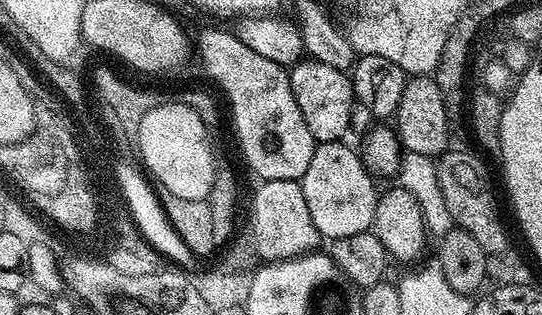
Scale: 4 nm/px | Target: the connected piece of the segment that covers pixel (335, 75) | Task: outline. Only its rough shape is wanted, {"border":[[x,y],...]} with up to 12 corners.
{"border":[[303,58],[293,98],[318,143],[350,133],[351,76]]}

